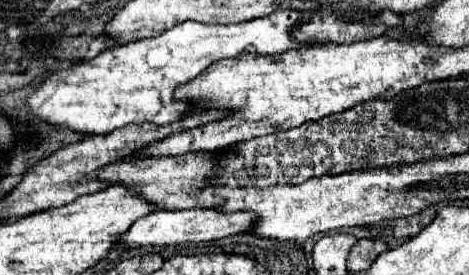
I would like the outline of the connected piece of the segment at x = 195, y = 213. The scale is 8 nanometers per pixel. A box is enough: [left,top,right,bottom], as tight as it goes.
[119,208,257,246]

